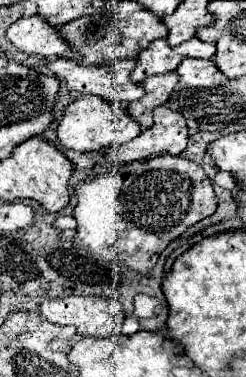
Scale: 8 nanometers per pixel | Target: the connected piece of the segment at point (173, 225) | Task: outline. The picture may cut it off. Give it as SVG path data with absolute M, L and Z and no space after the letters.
M162 154L156 158L148 158L148 160L136 160L136 162L122 166L116 172L98 176L90 182L82 182L74 186L74 194L78 198L78 204L74 208L74 218L78 222L74 242L88 246L94 254L102 256L104 260L116 258L124 266L140 274L146 274L152 270L160 252L174 238L178 238L198 220L210 216L216 210L214 188L208 176L204 174L204 170L192 160L186 160L182 156L170 156L170 154Z

